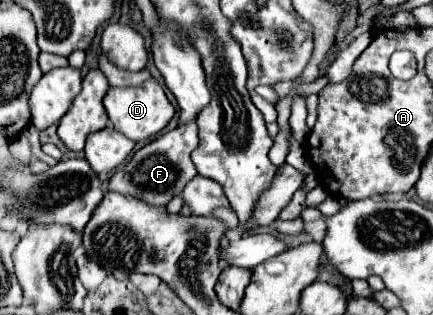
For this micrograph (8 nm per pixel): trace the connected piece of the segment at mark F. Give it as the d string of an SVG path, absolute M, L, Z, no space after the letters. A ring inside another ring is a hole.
M195 119L187 125L179 125L177 129L159 135L155 141L141 147L109 181L111 191L119 191L125 195L141 197L151 205L167 205L183 187L197 175L197 169L191 161L191 151L199 145L197 123Z

